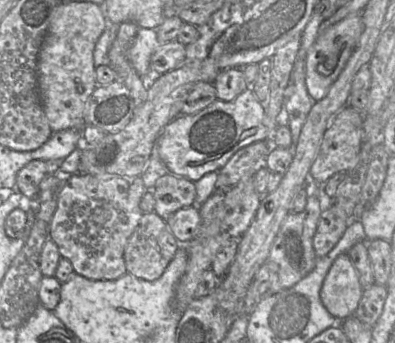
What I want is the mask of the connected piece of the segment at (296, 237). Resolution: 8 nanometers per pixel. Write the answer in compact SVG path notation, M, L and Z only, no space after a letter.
M309 194L304 210L300 213L290 212L283 220L265 262L271 279L268 294L291 288L314 269L318 257L314 250L313 238L321 212L322 205L318 195Z

